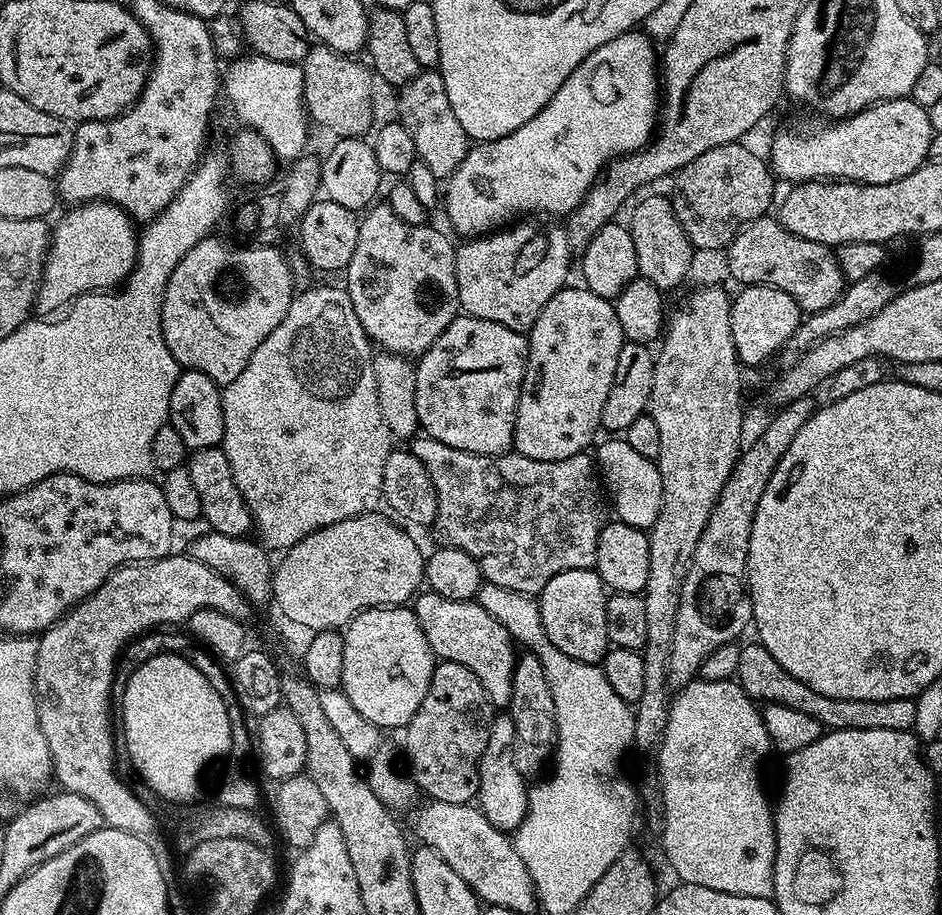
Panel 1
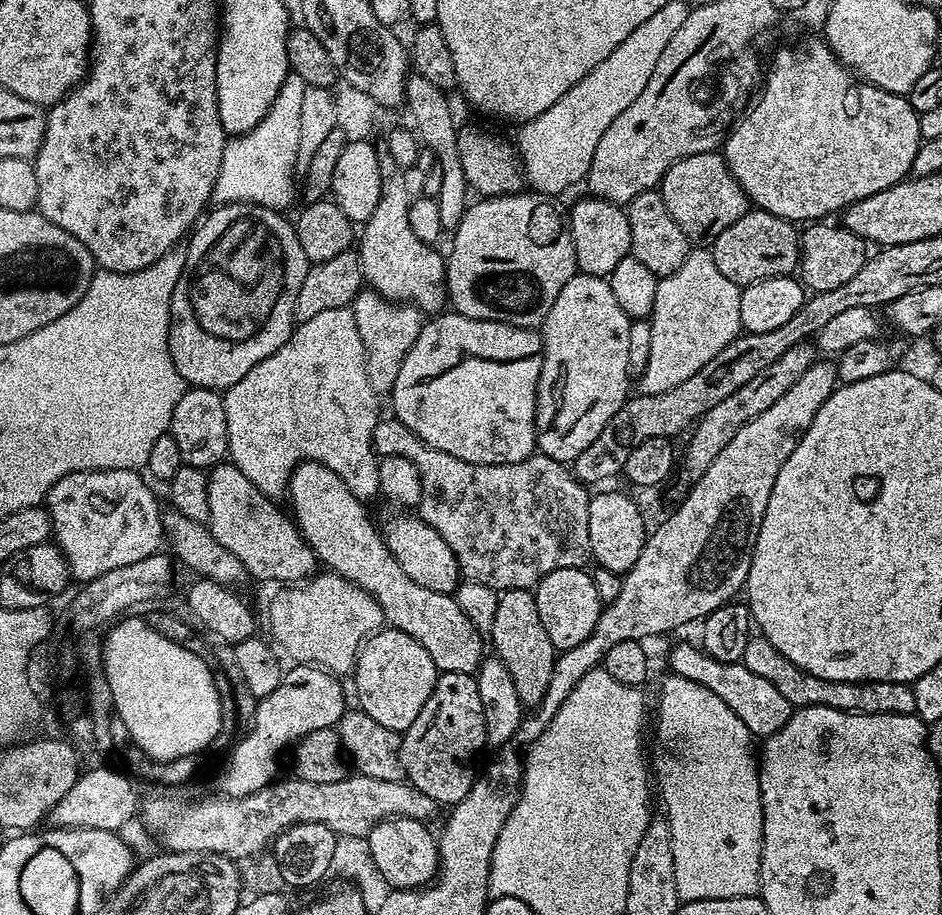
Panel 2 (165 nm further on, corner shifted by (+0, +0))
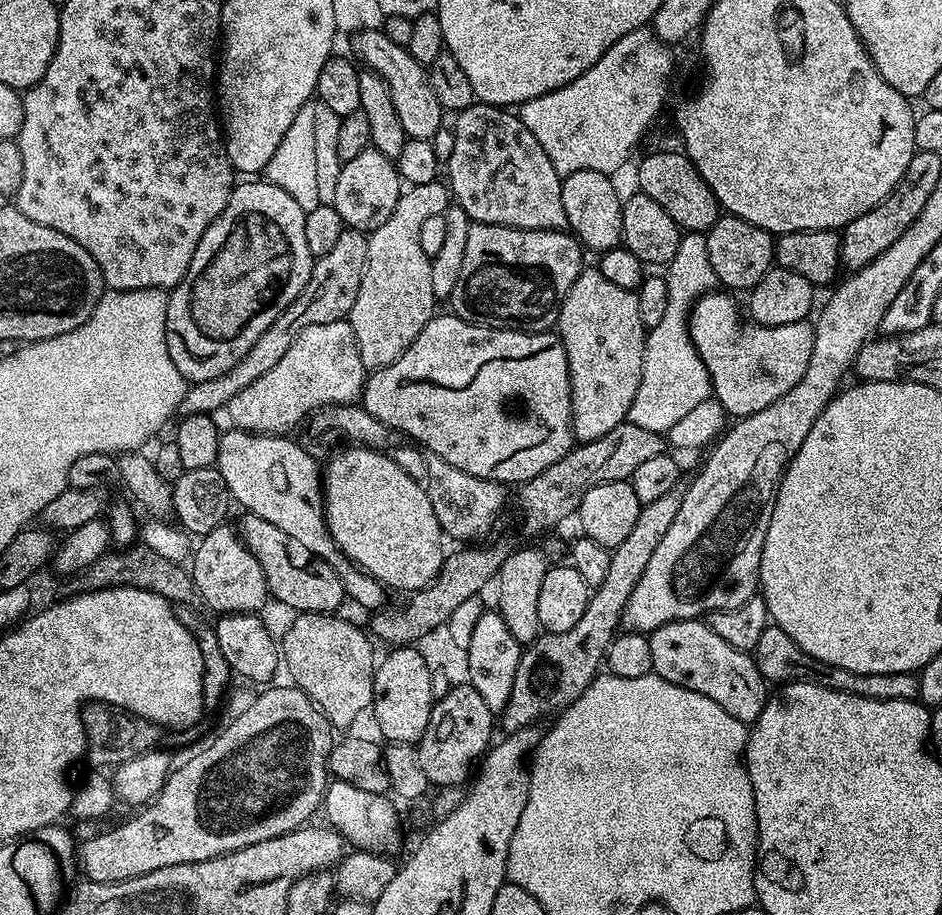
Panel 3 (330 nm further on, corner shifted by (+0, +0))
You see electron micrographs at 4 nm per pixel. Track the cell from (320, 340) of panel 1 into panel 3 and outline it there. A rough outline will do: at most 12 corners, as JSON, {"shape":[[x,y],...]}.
{"shape":[[347,319],[310,326],[230,398],[227,423],[288,434],[359,401]]}

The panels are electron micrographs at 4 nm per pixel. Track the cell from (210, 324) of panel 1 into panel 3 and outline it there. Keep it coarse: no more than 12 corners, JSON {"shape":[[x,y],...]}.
{"shape":[[233,187],[168,292],[166,350],[218,378],[310,278],[302,206]]}

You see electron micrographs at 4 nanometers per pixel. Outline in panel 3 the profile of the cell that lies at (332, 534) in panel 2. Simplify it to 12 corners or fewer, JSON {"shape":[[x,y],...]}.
{"shape":[[221,431],[229,497],[324,560],[345,597],[386,589],[336,547],[322,468],[284,434]]}

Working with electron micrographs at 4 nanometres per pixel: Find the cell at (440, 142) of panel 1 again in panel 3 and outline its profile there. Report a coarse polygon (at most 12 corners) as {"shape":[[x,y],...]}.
{"shape":[[447,183],[401,191],[368,236],[346,317],[365,369],[390,366],[437,311],[426,218]]}

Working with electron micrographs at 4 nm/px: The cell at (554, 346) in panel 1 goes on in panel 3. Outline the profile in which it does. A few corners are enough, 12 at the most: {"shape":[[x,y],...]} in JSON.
{"shape":[[585,267],[555,322],[572,434],[625,423],[646,329],[631,288]]}

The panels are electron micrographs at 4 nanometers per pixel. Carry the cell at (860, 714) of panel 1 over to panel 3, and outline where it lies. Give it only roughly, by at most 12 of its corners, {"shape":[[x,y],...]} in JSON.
{"shape":[[769,623],[754,653],[769,685],[810,682],[875,700],[916,700],[917,673],[854,674],[810,658]]}

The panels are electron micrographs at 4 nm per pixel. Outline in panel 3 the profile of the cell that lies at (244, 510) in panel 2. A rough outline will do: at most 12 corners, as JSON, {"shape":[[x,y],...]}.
{"shape":[[244,512],[240,540],[273,601],[332,614],[344,587],[324,560]]}

